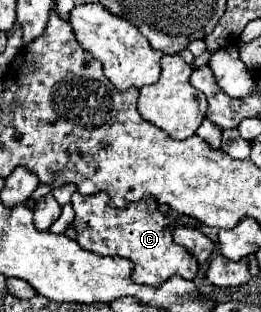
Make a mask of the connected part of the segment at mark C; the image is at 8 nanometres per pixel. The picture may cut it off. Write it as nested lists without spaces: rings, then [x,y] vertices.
[[[73,193],[71,205],[75,209],[73,227],[77,229],[77,243],[97,255],[117,255],[133,261],[133,281],[161,287],[169,277],[181,275],[183,279],[195,279],[199,263],[185,247],[173,243],[173,223],[157,209],[153,197],[143,197],[137,203],[131,203],[125,209],[115,209],[109,205],[105,193],[81,195]]]

